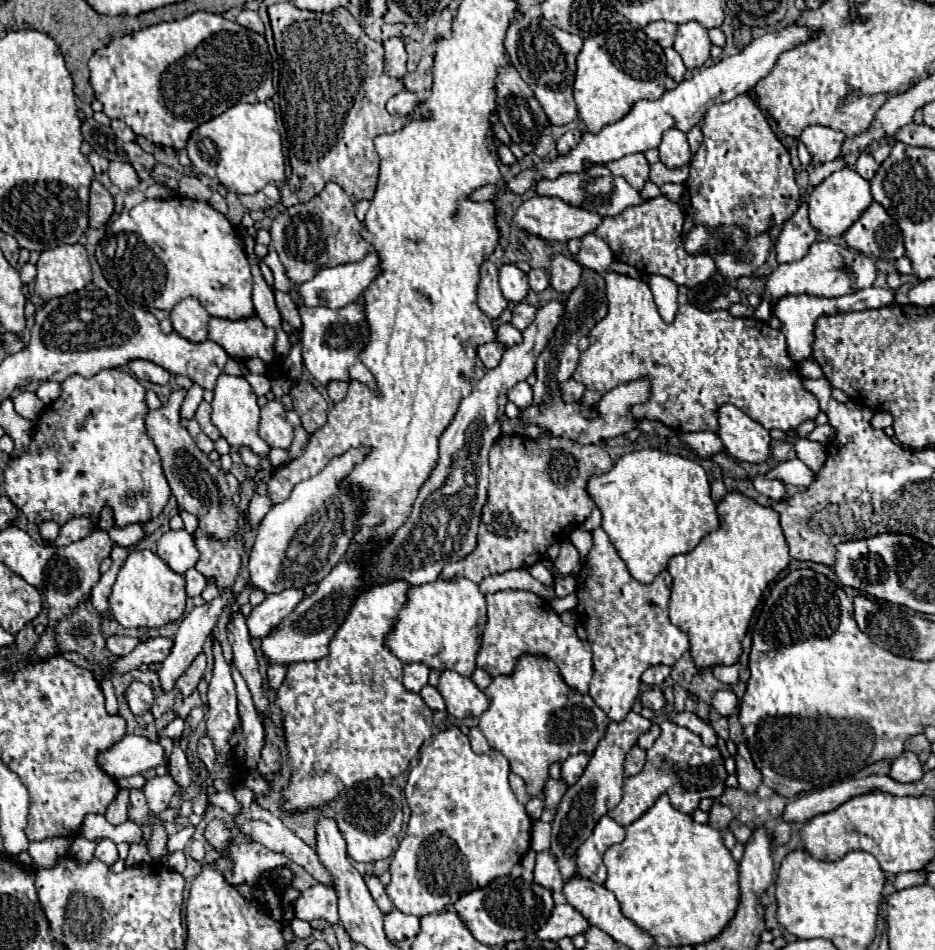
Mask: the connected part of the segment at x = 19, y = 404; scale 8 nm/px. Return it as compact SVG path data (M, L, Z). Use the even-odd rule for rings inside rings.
M21 392L13 398L15 412L27 420L37 420L39 414L45 410L45 404L33 392Z

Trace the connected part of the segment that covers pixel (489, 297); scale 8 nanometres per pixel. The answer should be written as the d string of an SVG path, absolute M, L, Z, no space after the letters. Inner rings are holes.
M485 260L481 266L481 282L477 296L479 296L479 308L489 318L499 318L501 312L507 308L507 300L503 298L497 284L497 266L489 260Z

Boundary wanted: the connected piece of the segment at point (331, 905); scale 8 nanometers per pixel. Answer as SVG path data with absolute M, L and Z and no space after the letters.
M315 884L301 894L295 902L295 916L301 920L325 920L329 924L339 922L337 892L327 884Z

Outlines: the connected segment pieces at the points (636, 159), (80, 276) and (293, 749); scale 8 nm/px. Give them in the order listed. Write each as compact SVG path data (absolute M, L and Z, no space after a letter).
M635 152L633 156L623 156L621 160L613 160L613 164L599 166L607 166L613 176L623 176L639 194L643 192L643 186L649 180L649 162L641 152Z
M63 244L41 252L37 262L35 294L45 302L55 296L77 292L91 282L87 250L81 244Z
M405 580L367 586L353 600L349 616L329 642L329 654L321 660L297 662L287 668L275 700L283 714L287 760L291 766L291 782L283 790L283 812L295 814L325 808L341 790L357 782L374 777L382 780L398 777L409 768L411 758L417 756L421 744L431 736L433 712L419 694L403 688L403 664L385 648L385 636L393 630L393 620L397 620L397 612L405 606L405 592L409 588L411 584Z

